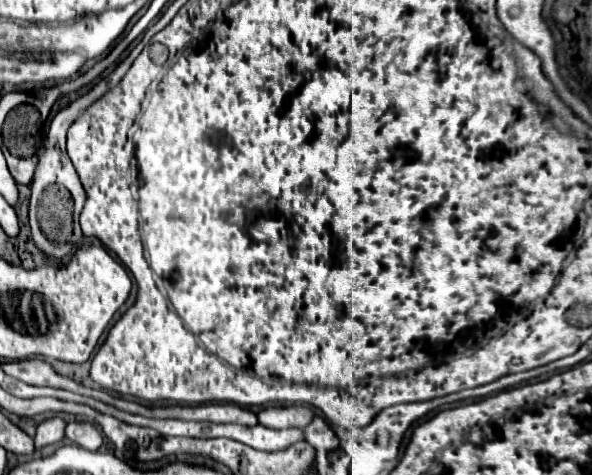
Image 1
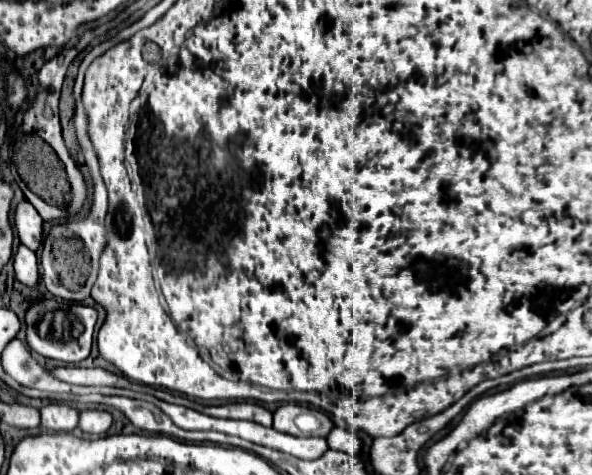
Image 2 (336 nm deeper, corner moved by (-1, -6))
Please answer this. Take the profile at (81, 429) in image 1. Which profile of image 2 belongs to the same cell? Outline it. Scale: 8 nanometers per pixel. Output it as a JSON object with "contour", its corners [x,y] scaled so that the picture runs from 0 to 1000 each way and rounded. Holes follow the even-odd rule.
{"contour":[[[144,861],[137,865],[137,882],[133,882],[133,899],[144,912],[154,916],[177,916],[181,903],[188,899],[191,878],[181,865],[167,865],[167,861]]]}

